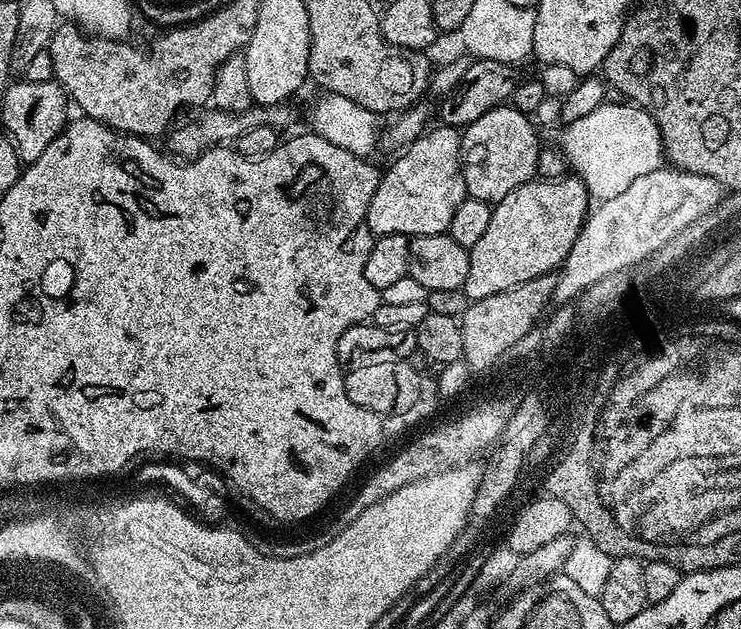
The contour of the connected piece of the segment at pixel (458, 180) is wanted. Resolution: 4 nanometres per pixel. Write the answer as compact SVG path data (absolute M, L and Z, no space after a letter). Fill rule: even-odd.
M447 126L433 127L420 136L399 153L400 156L388 168L388 173L379 177L372 200L368 204L368 229L373 237L386 234L402 234L406 237L445 235L450 226L450 218L454 218L454 210L462 206L464 197L468 195L464 185L464 175L460 169L461 133Z

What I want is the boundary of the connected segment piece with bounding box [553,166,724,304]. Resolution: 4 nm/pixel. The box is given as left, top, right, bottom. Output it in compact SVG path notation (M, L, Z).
M661 166L649 174L639 175L617 197L601 201L584 221L570 254L557 271L553 301L571 303L596 281L634 266L663 247L692 221L715 209L723 198L721 185L705 175L670 166Z

